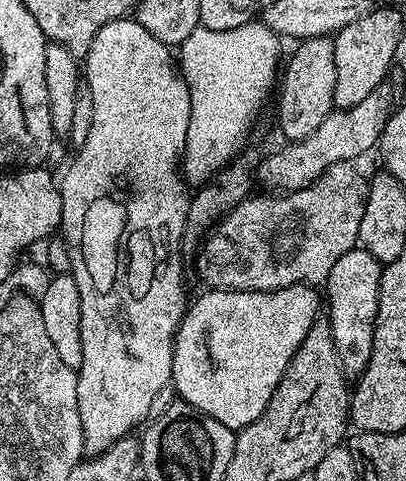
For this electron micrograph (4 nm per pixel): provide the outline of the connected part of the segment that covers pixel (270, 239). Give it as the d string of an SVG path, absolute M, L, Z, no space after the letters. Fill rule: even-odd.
M351 161L334 163L309 186L288 190L280 194L283 195L280 199L255 193L238 203L210 228L198 248L199 275L207 282L206 286L216 291L272 291L294 283L326 284L329 269L333 269L333 264L353 250L359 241L369 179L355 166Z

